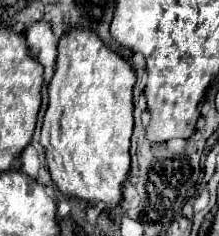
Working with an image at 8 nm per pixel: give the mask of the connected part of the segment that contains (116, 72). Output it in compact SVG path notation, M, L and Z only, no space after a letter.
M73 30L69 34L61 36L61 40L59 40L59 54L57 54L57 66L55 66L55 76L49 82L49 88L47 88L49 106L47 106L47 112L43 116L41 146L45 148L45 158L47 158L47 168L49 168L51 180L55 182L55 186L65 196L69 196L69 198L81 198L89 206L103 204L105 210L113 210L115 206L119 206L123 202L123 184L129 178L129 164L131 164L131 158L129 158L129 138L131 138L131 130L133 130L133 84L135 84L135 72L133 72L133 68L119 54L111 52L109 48L105 48L103 42L95 34L89 34L89 30Z

